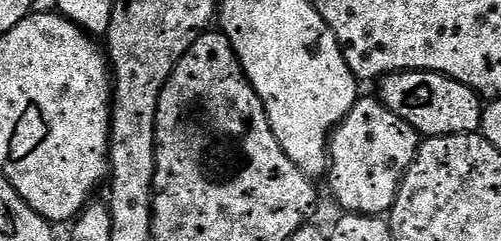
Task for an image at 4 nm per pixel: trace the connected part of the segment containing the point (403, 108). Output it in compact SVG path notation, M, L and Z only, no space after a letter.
M398 70L380 79L379 101L395 116L407 120L418 135L438 138L452 134L476 134L481 129L483 99L471 88L459 84L459 80L430 70Z

